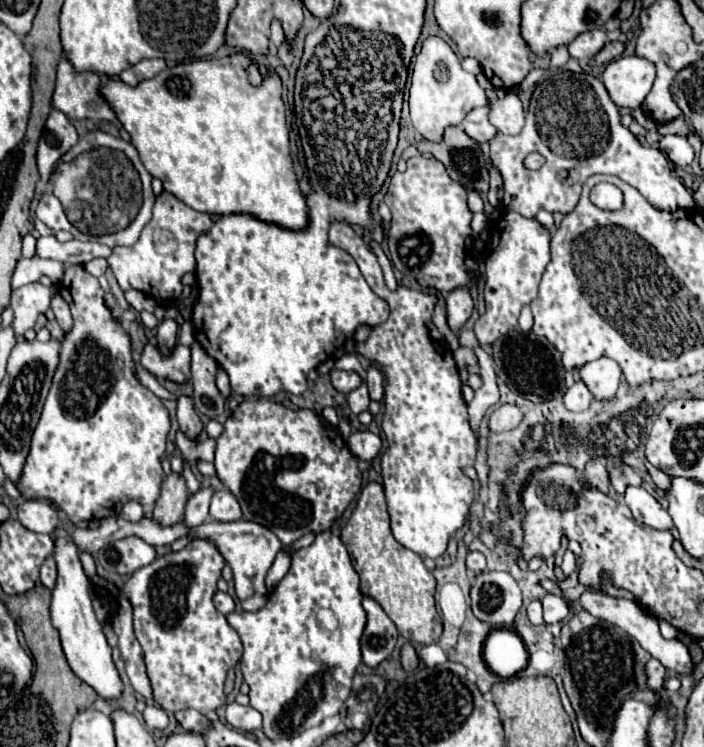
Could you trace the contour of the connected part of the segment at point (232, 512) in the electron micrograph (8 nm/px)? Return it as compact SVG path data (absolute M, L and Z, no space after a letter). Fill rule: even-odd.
M223 488L223 490L213 494L209 514L215 520L221 520L221 522L233 522L233 520L241 520L243 518L237 498L227 488Z

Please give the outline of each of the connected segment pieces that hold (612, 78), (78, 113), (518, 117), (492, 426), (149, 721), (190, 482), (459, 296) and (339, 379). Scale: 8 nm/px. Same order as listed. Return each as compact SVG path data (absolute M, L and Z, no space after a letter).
M625 56L609 62L601 78L617 106L639 108L653 88L655 64L641 56Z
M63 56L57 68L53 106L69 120L83 120L89 116L95 116L95 120L115 120L113 110L99 94L99 86L101 78L97 72L77 72L69 58Z
M507 92L503 100L493 98L489 120L503 134L519 134L525 126L525 112L521 100L513 92Z
M501 404L489 416L489 430L497 432L497 434L505 432L505 430L511 430L521 422L521 416L523 416L523 412L517 406Z
M149 704L143 712L143 720L151 730L165 730L167 728L167 714L159 706Z
M185 462L183 478L187 480L187 488L189 488L189 492L191 492L191 494L197 494L197 492L201 490L201 482L199 482L199 480L197 480L197 476L191 472L191 468L189 468L189 464L187 464L187 462Z
M457 288L457 292L447 294L447 324L453 332L459 332L471 318L473 300L467 288Z
M333 368L331 370L331 382L339 392L349 394L351 390L357 390L363 384L363 378L357 372L339 372Z

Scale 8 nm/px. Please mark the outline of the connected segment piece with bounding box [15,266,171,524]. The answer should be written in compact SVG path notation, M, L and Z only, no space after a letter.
M67 266L67 272L59 284L59 294L71 306L73 330L63 340L61 364L53 376L53 386L43 406L41 420L33 430L29 456L15 486L23 498L55 502L65 510L73 524L119 514L123 504L129 500L143 506L153 506L165 478L161 456L165 454L167 434L171 428L167 408L161 398L137 382L129 336L121 324L111 320L109 310L103 304L99 280L87 274L81 266Z

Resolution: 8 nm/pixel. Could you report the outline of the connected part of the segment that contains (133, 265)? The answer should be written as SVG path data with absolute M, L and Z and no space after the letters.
M161 192L155 200L155 206L153 206L153 218L151 222L143 228L141 232L141 238L133 244L133 246L119 246L119 248L113 248L113 254L107 258L119 286L123 290L129 290L129 288L135 288L155 300L177 300L181 296L181 278L187 274L187 272L195 272L195 244L197 244L197 238L201 234L207 234L209 228L213 226L213 220L209 214L205 212L197 212L193 208L189 208L187 204L183 204L179 198L175 198L173 194L169 192Z

